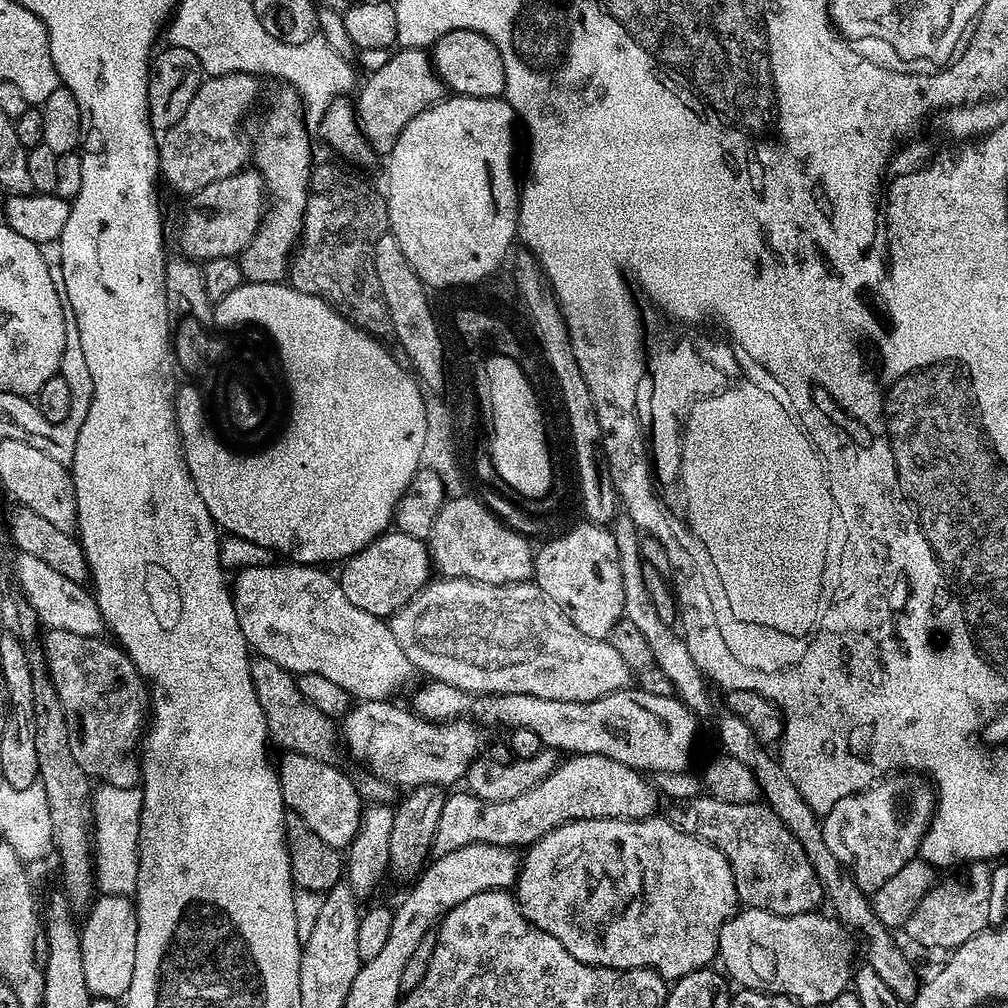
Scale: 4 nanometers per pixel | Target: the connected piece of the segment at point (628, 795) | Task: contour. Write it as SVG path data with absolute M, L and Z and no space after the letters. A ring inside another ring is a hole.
M575 754L561 759L556 768L538 786L526 790L526 794L518 794L518 798L510 798L510 802L494 802L488 804L479 800L467 790L456 790L445 799L442 806L442 818L438 818L438 830L434 834L431 851L436 856L445 856L452 850L462 850L462 846L471 844L493 844L513 850L523 849L541 840L553 828L561 828L574 820L647 820L657 811L658 793L651 783L635 768L622 762L614 762L614 758L606 758L598 754Z

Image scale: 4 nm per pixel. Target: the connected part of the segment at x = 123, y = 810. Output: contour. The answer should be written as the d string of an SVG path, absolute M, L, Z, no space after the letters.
M100 784L92 797L96 887L105 896L131 897L138 886L143 791Z

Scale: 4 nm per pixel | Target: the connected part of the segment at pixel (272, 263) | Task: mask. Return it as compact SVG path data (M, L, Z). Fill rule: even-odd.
M293 87L284 89L285 92L278 93L276 101L269 106L268 113L260 124L260 133L256 140L254 136L254 143L250 148L255 171L263 178L264 191L270 201L254 238L238 257L245 281L254 284L275 284L285 279L289 261L303 230L303 216L314 167L313 137L304 123L304 106Z

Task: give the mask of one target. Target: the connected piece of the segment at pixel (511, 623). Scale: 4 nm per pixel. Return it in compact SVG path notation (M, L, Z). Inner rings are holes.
M436 578L425 584L424 589L405 608L395 612L387 621L387 625L394 634L394 642L398 642L398 646L402 646L402 654L406 654L406 658L417 673L425 672L425 677L441 680L463 692L487 694L489 696L530 694L534 698L550 698L562 702L582 702L585 704L586 702L594 702L611 692L623 692L629 687L628 676L630 676L630 669L626 666L626 662L622 662L621 656L614 651L614 646L610 646L607 639L595 640L589 636L583 636L581 632L577 632L571 622L566 619L564 613L552 603L550 597L534 582L525 582L523 584L479 584L473 580Z

